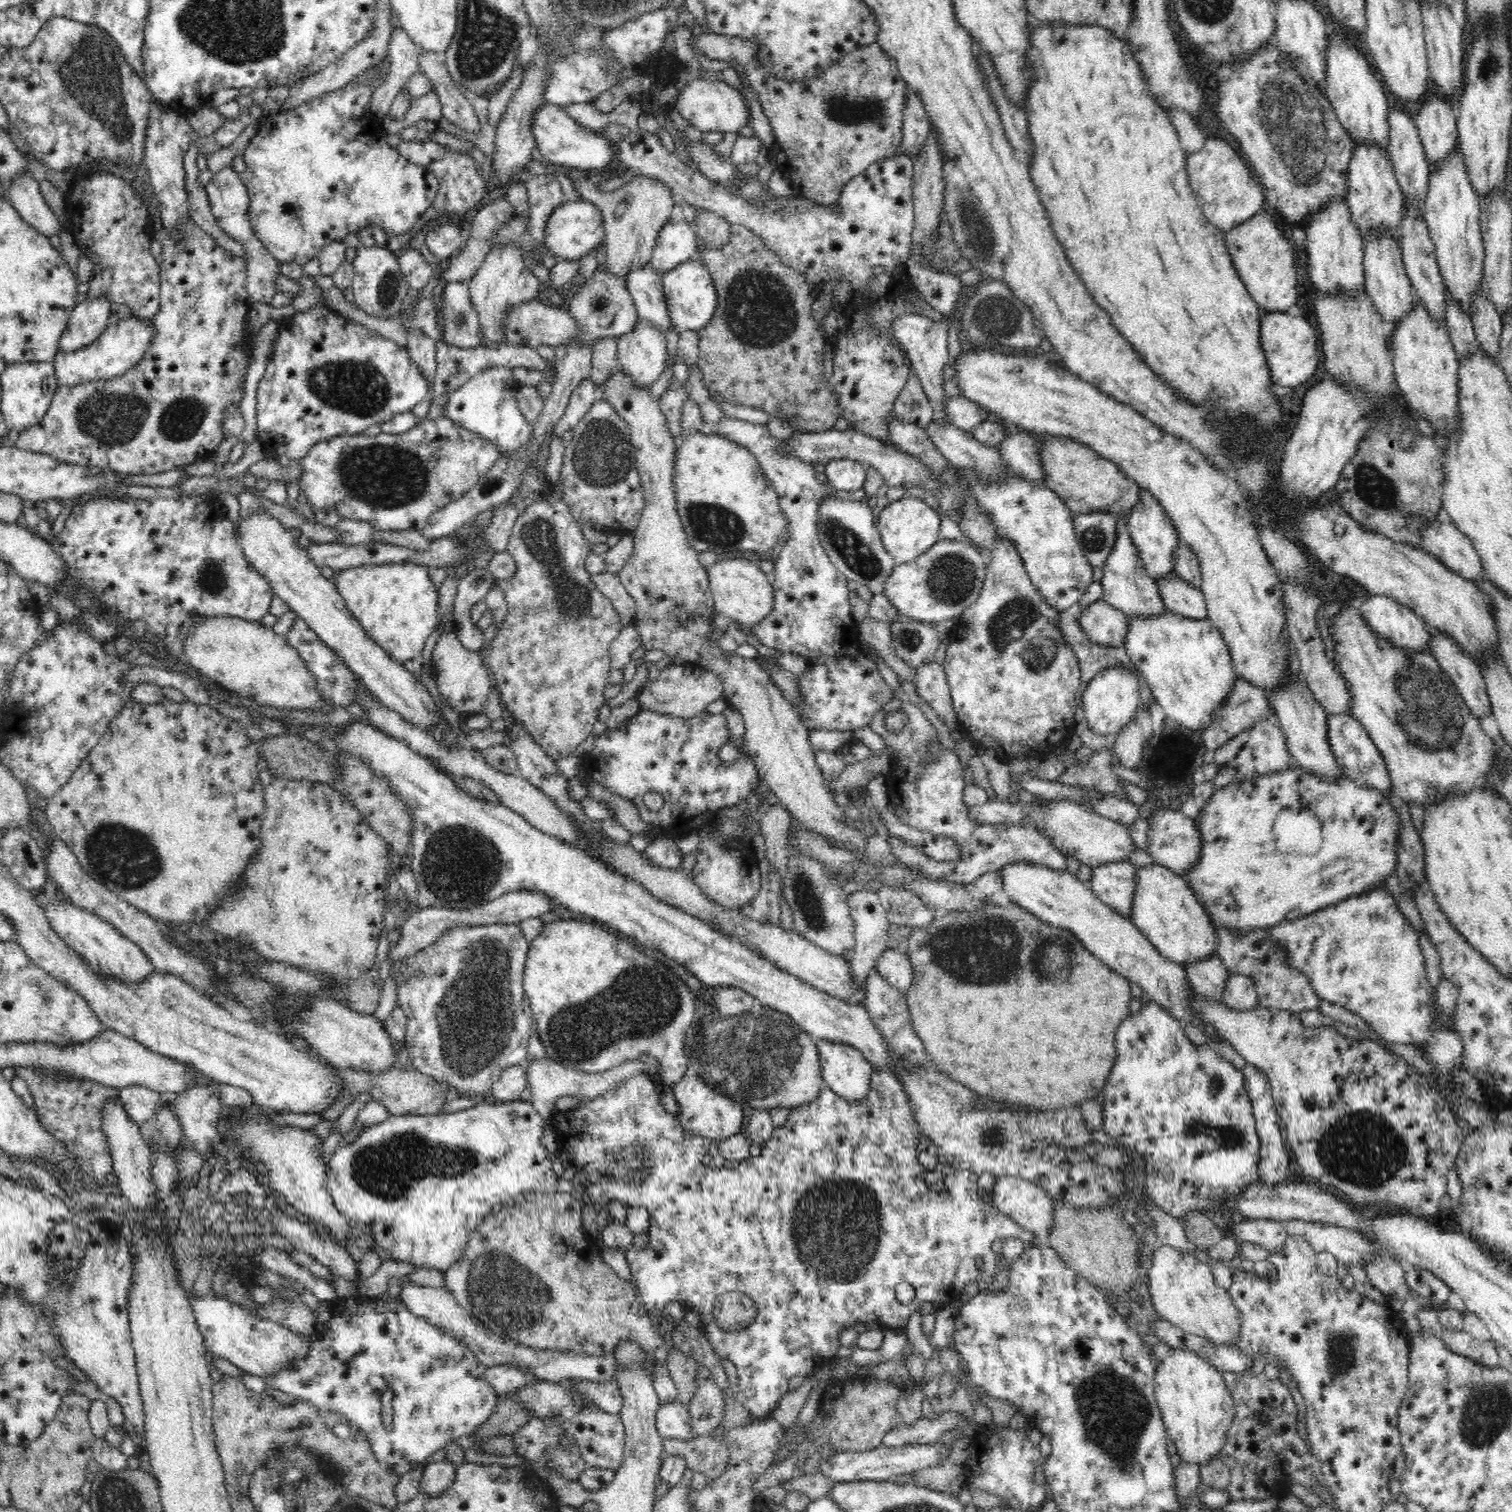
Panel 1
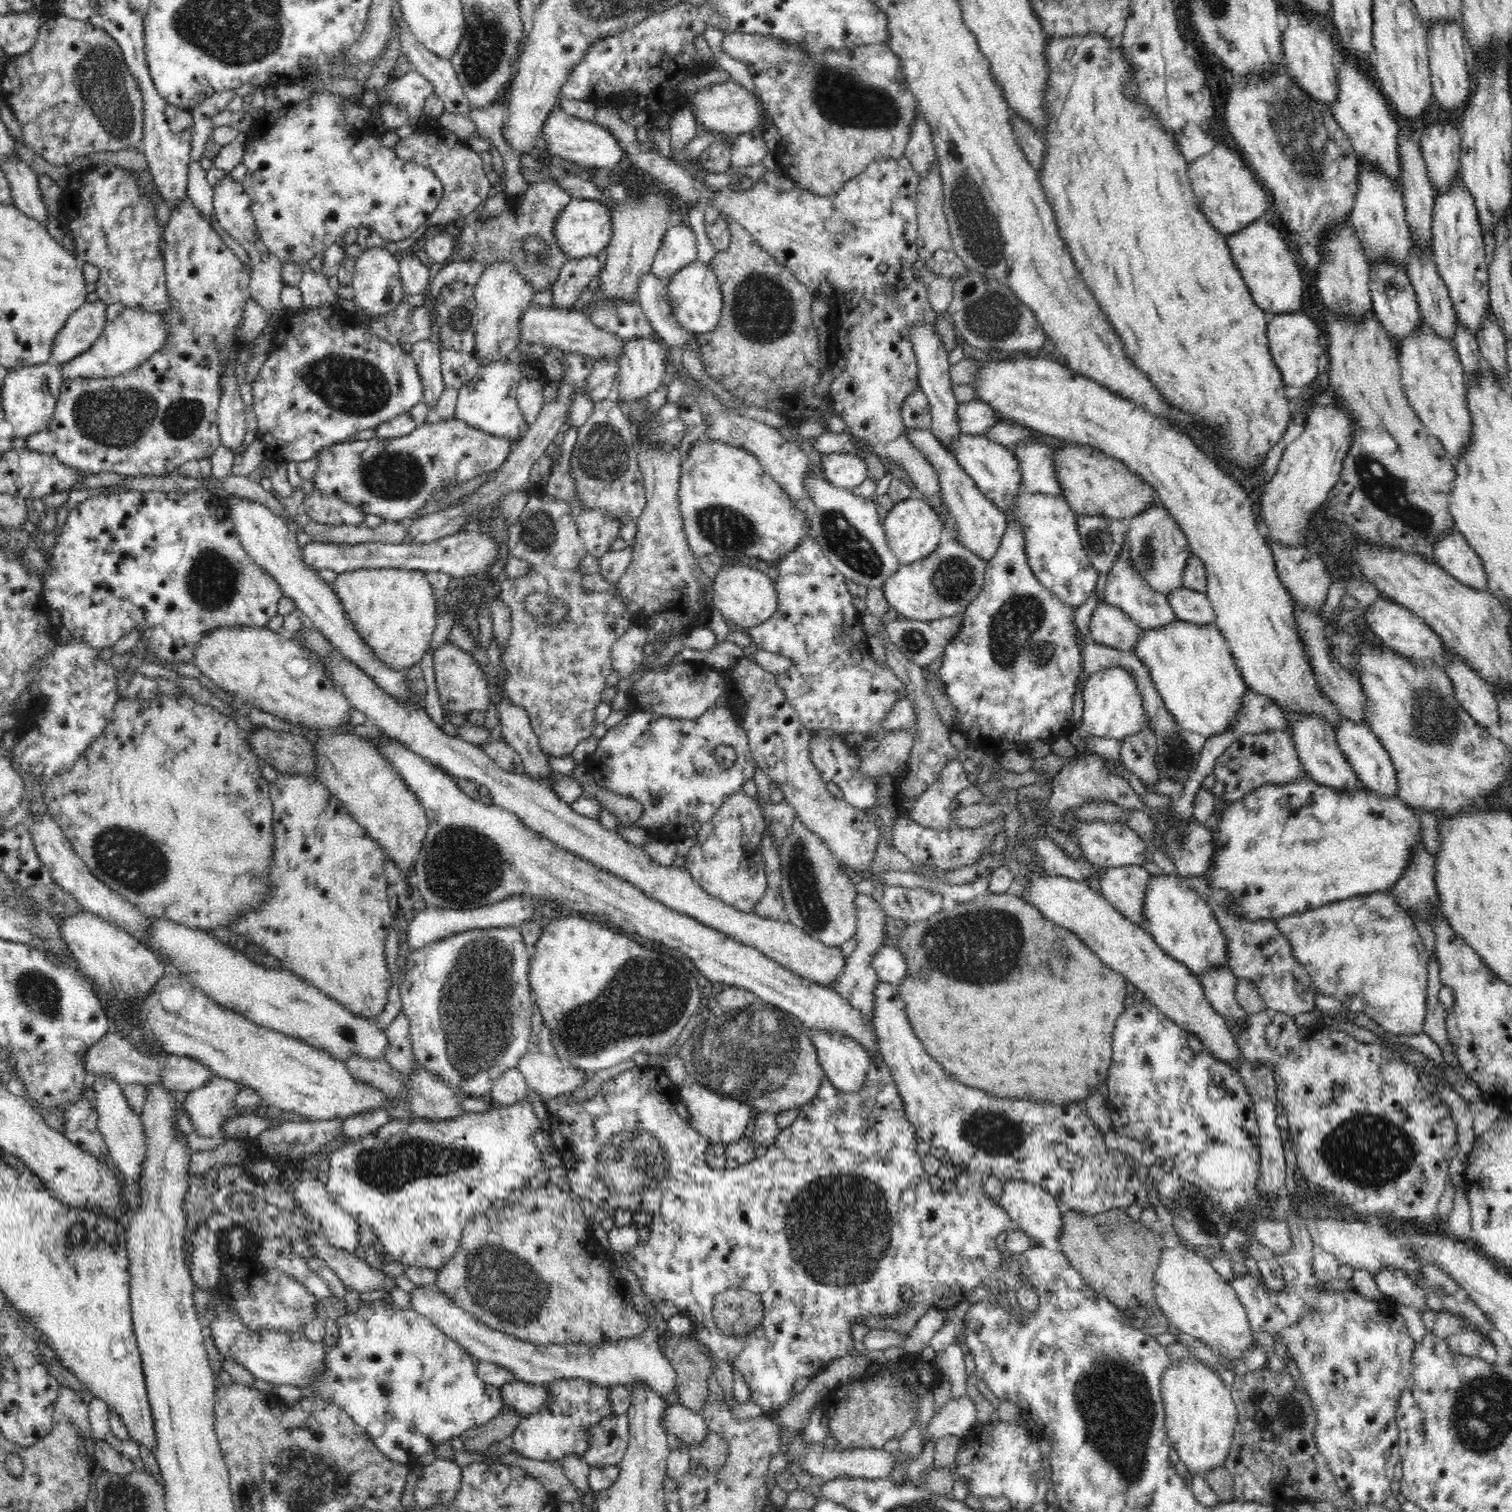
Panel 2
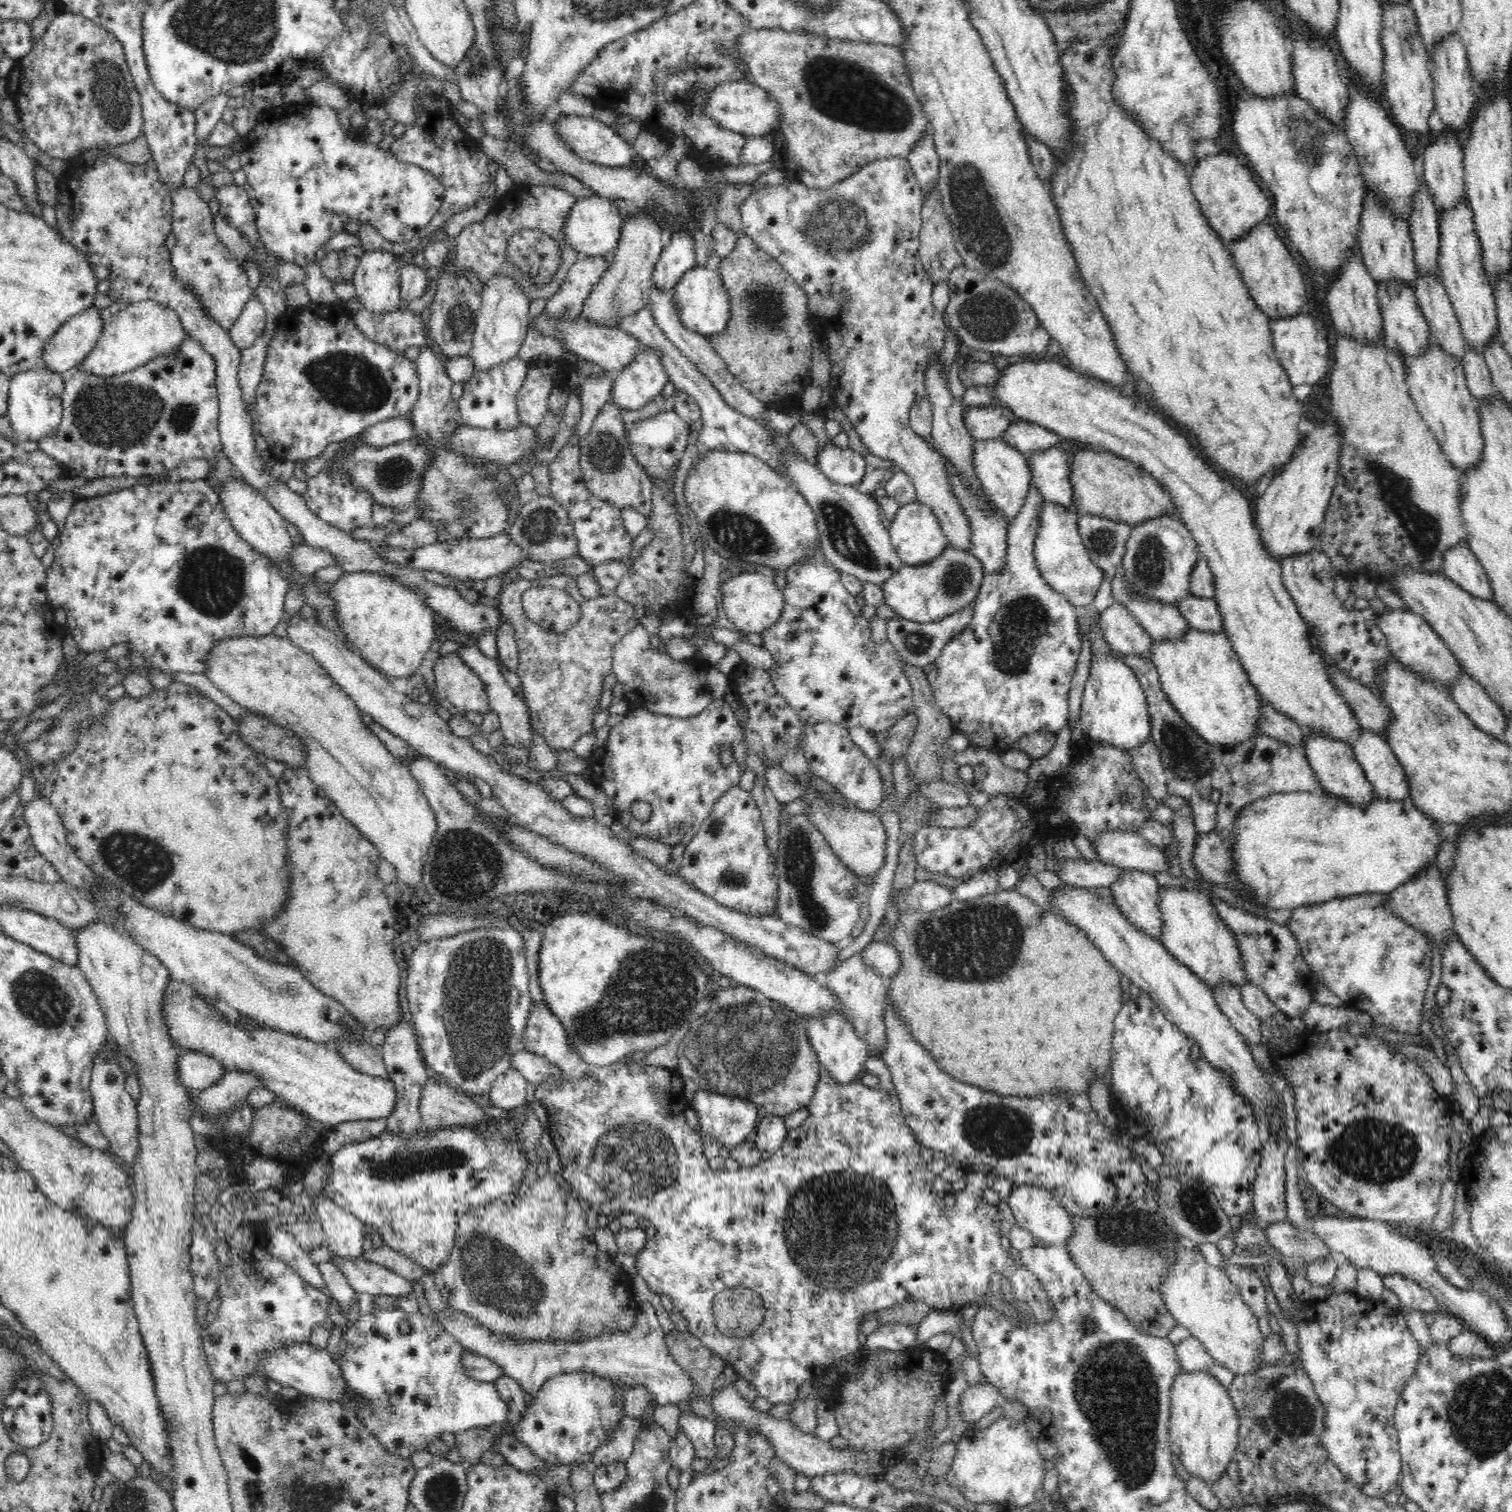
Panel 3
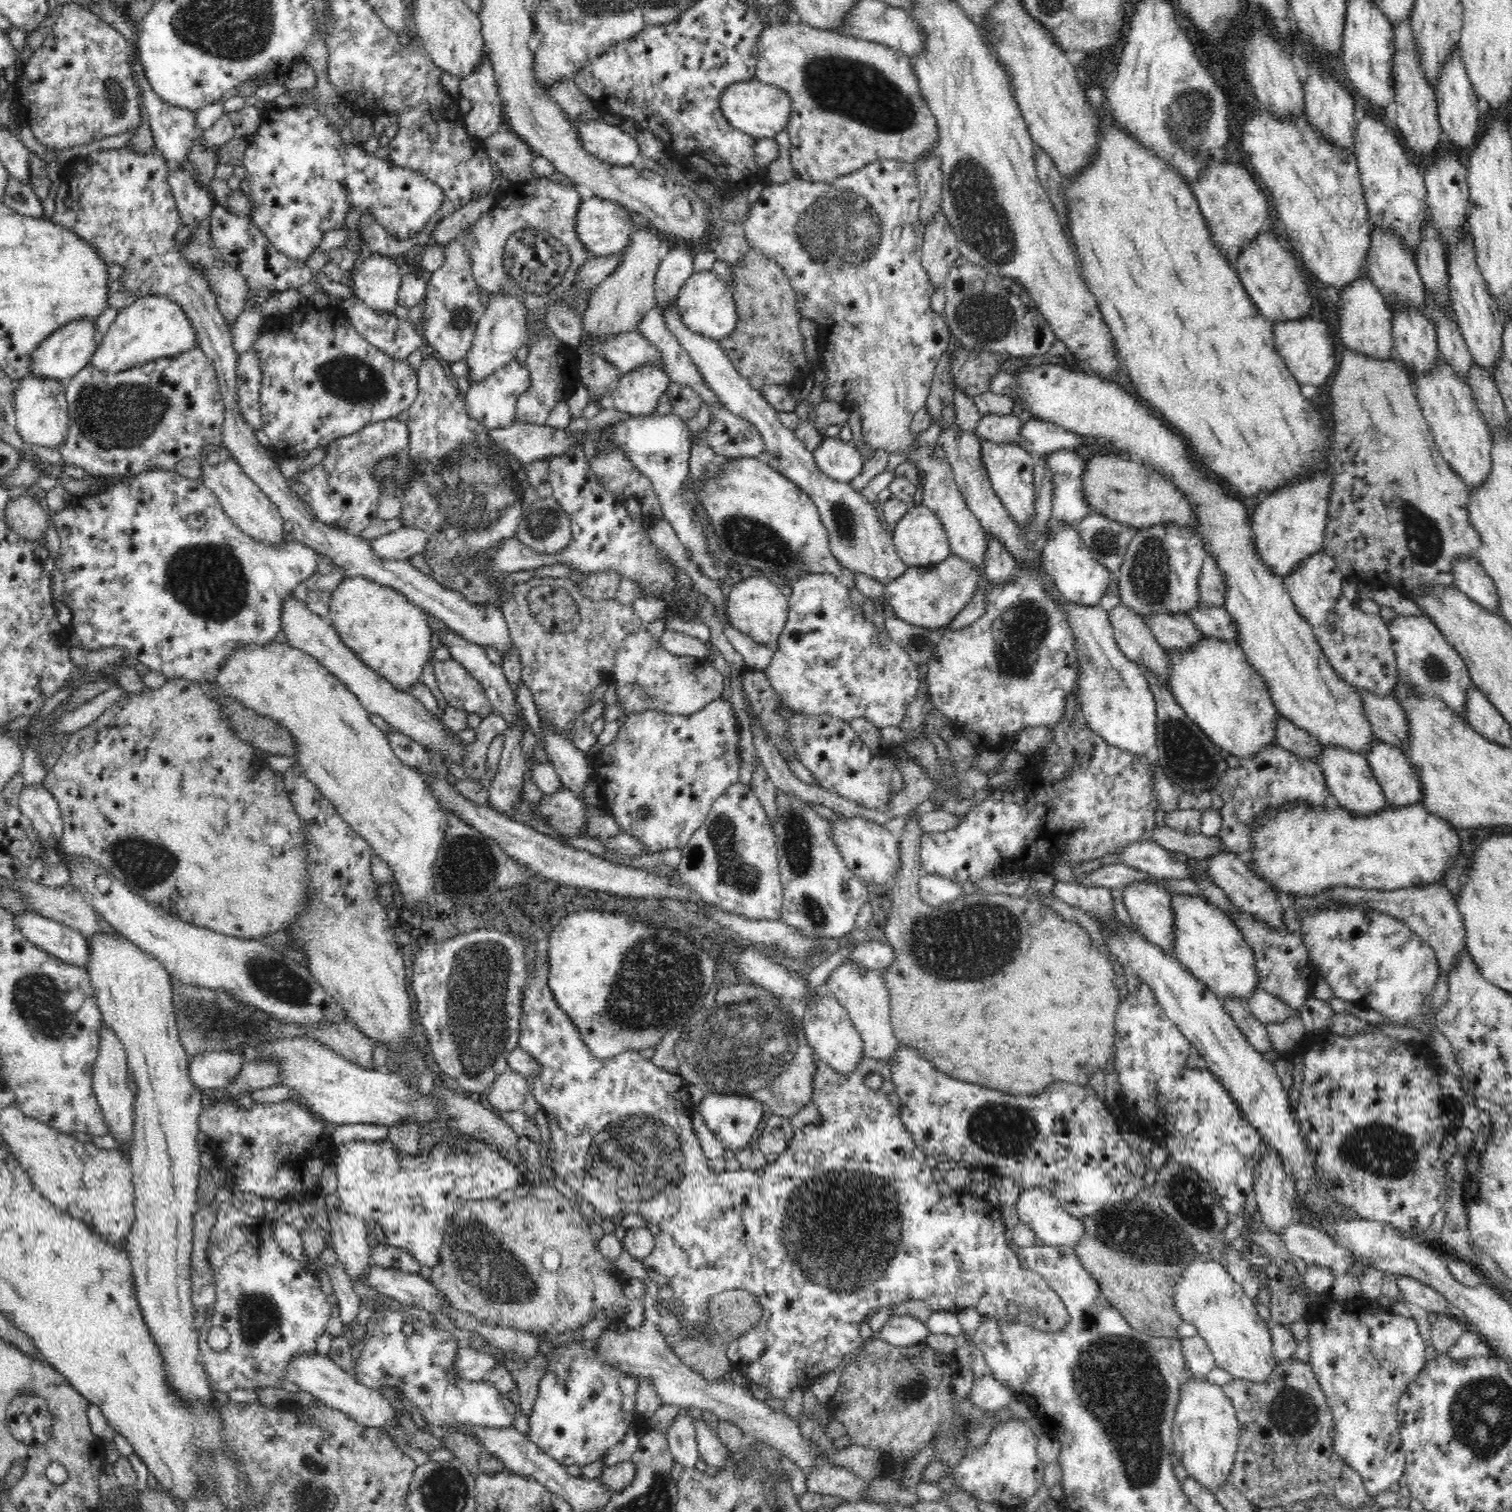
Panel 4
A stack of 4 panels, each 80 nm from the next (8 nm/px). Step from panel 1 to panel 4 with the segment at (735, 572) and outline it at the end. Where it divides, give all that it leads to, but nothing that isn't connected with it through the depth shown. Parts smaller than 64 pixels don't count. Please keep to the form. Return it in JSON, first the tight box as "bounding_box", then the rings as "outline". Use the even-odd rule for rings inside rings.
{"bounding_box":[725,575,789,645],"outline":[[[764,575],[748,577],[731,587],[725,604],[727,617],[734,628],[760,645],[777,643],[789,613],[788,598],[780,591],[778,582]]]}

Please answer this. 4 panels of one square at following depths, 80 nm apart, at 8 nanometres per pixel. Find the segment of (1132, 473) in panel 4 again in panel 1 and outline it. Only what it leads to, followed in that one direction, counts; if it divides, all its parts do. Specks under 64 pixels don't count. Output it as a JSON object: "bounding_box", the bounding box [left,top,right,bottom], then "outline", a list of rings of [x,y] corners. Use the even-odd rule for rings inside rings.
{"bounding_box":[1040,435,1143,518],"outline":[[[1045,435],[1044,442],[1040,444],[1040,457],[1046,487],[1066,503],[1074,516],[1092,512],[1109,513],[1118,518],[1129,515],[1138,502],[1139,492],[1143,490],[1117,464],[1062,435]]]}

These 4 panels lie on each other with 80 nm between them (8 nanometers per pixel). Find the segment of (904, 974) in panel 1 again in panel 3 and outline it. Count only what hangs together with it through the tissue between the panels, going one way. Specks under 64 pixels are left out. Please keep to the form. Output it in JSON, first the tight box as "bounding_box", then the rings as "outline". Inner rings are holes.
{"bounding_box":[862,940,900,980],"outline":[[[873,940],[862,950],[864,963],[870,965],[882,978],[889,980],[896,976],[900,968],[900,955],[897,948],[888,941]]]}

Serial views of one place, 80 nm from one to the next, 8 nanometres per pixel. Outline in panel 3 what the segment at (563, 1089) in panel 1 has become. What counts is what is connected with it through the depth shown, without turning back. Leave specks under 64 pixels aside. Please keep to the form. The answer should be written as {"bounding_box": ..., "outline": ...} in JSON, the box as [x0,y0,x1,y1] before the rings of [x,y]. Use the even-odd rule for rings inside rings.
{"bounding_box":[510,1048,560,1087],"outline":[[[526,1048],[516,1052],[510,1058],[510,1062],[512,1067],[520,1071],[520,1074],[535,1087],[544,1080],[548,1080],[548,1076],[560,1078],[558,1066],[548,1063],[548,1059],[544,1058],[544,1056],[536,1055]]]}

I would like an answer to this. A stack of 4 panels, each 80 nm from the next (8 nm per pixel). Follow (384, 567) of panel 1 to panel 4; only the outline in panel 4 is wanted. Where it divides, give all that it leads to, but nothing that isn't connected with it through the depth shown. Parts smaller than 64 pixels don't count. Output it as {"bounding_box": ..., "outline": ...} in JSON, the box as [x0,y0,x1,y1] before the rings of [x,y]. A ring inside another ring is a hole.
{"bounding_box":[328,576,434,692],"outline":[[[353,576],[345,577],[331,592],[328,611],[344,644],[366,666],[400,691],[407,692],[416,684],[430,660],[430,638],[434,633],[428,625],[428,613],[423,608],[412,604],[396,589]]]}

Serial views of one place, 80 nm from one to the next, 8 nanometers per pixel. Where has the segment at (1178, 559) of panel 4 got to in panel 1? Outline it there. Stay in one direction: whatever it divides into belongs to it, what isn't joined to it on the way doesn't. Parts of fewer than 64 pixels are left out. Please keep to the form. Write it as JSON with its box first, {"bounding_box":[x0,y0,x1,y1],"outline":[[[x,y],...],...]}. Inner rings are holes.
{"bounding_box":[1128,490,1180,579],"outline":[[[1148,490],[1139,492],[1138,502],[1133,506],[1133,511],[1128,515],[1128,532],[1138,555],[1144,563],[1144,568],[1152,579],[1162,578],[1174,573],[1174,551],[1180,540],[1176,527],[1170,518],[1164,513],[1158,499]]]}

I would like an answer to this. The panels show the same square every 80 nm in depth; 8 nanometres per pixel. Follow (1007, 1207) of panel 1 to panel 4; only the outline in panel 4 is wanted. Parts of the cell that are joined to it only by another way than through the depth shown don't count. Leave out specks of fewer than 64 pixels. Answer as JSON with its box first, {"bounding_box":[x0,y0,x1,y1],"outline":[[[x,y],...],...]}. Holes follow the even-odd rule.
{"bounding_box":[1015,1187,1085,1248],"outline":[[[1040,1187],[1022,1188],[1019,1192],[1015,1208],[1019,1220],[1035,1232],[1037,1244],[1040,1245],[1071,1246],[1074,1248],[1085,1231],[1080,1218],[1066,1211],[1055,1196],[1052,1196],[1048,1191]]]}

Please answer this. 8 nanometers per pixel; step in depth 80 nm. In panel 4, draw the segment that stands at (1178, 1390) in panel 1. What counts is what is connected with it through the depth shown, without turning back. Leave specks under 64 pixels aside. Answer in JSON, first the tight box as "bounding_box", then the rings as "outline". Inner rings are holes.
{"bounding_box":[1172,1377,1239,1493],"outline":[[[1196,1377],[1182,1386],[1179,1397],[1172,1439],[1176,1440],[1178,1448],[1182,1448],[1180,1462],[1188,1472],[1188,1477],[1194,1478],[1212,1493],[1218,1492],[1224,1484],[1230,1483],[1239,1447],[1239,1423],[1233,1403],[1222,1387],[1211,1384],[1206,1379],[1198,1380]]]}

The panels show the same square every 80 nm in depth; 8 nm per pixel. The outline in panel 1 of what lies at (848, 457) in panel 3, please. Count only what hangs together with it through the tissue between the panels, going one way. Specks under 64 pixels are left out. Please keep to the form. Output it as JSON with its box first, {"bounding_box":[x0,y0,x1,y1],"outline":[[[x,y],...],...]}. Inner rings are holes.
{"bounding_box":[824,460,867,491],"outline":[[[832,460],[825,465],[824,480],[839,491],[860,490],[866,482],[867,467],[854,460]]]}

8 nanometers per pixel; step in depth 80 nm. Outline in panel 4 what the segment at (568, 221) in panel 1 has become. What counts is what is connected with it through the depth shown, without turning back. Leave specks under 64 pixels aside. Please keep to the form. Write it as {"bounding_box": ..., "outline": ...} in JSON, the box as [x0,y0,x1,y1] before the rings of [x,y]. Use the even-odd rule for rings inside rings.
{"bounding_box":[574,194,634,256],"outline":[[[586,194],[577,208],[574,230],[583,242],[583,247],[594,256],[608,256],[620,254],[621,250],[630,242],[630,233],[634,228],[630,212],[619,203]]]}

